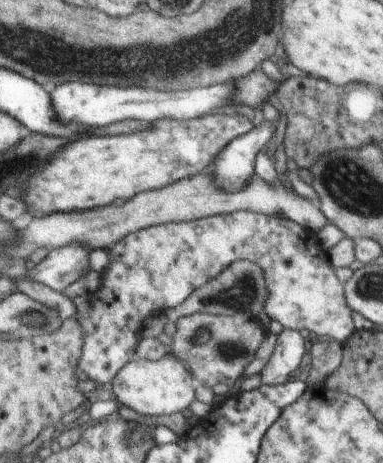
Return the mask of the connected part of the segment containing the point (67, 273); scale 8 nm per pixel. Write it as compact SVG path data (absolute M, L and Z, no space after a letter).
M80 242L50 249L38 257L36 266L27 270L26 275L60 293L90 270L88 255L91 251Z

